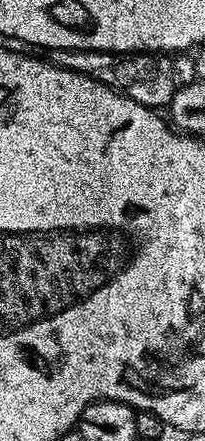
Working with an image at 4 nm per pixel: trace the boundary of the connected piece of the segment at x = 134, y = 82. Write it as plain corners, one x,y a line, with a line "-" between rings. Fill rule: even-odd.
74,48
48,49
50,64
63,70
71,70
115,90
121,96
131,98
154,110
168,109
177,93
172,74
172,62
168,55
159,52
108,52
107,50
75,50

